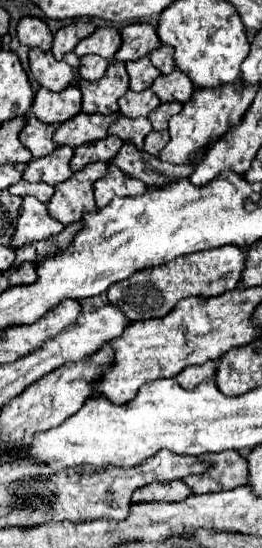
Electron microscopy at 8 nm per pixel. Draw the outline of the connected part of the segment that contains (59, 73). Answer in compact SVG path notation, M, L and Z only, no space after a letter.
M38 48L30 50L30 70L34 78L40 82L40 86L60 92L68 84L76 84L78 74L78 56L76 54L64 54L62 60L56 60L52 52L42 52Z

